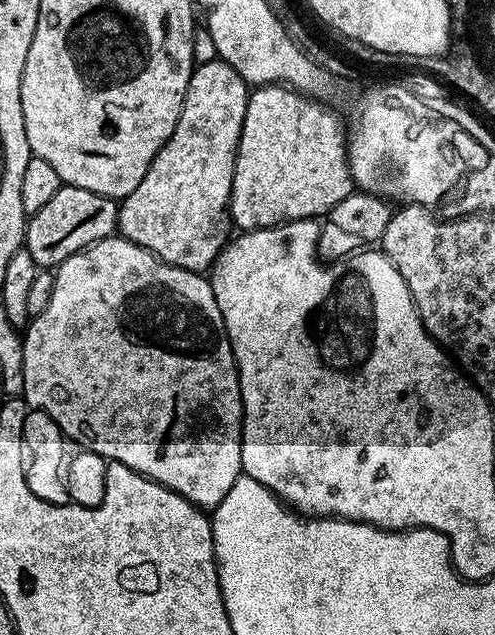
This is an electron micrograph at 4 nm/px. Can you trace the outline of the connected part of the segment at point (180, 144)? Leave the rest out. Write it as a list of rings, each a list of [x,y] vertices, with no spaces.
[[[212,61],[202,66],[200,63],[194,69],[175,132],[163,144],[143,180],[139,180],[139,188],[120,199],[117,212],[120,237],[147,248],[167,264],[198,272],[208,271],[216,263],[218,254],[230,237],[229,197],[233,191],[233,169],[237,163],[237,145],[251,93],[243,76],[239,76],[231,64]]]

